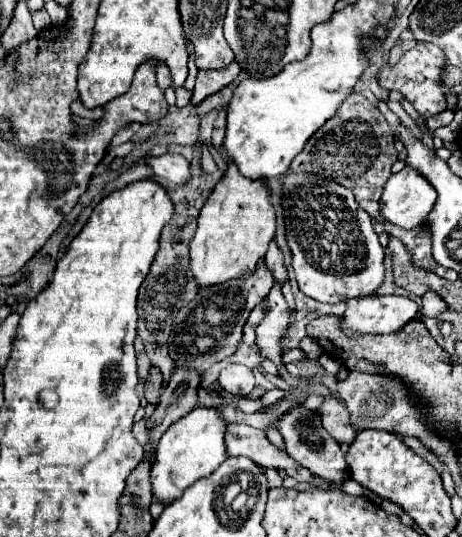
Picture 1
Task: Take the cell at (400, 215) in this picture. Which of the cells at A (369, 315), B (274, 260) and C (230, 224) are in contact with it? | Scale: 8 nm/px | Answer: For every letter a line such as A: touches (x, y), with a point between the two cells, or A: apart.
A: apart
B: apart
C: apart

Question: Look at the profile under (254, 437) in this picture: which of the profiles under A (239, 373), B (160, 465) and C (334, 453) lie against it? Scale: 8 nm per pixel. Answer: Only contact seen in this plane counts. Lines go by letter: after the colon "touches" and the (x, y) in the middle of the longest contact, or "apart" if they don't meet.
A: apart
B: touches (225, 440)
C: touches (300, 464)

